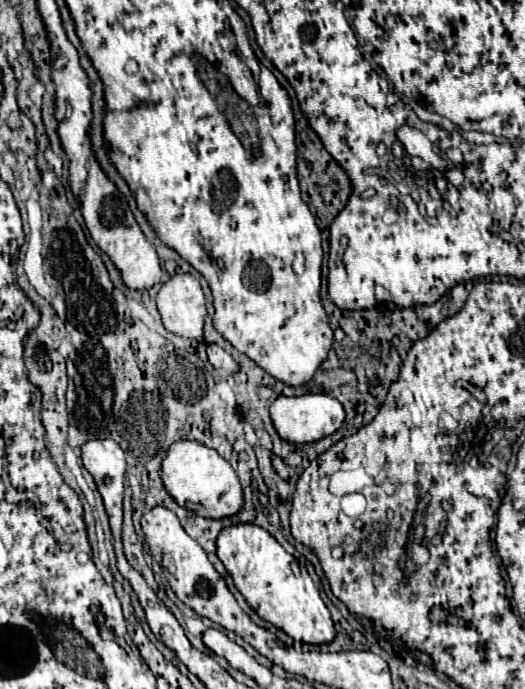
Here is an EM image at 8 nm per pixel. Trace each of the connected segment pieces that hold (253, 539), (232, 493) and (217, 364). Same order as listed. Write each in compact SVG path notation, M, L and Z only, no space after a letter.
M234 524L222 528L216 546L216 554L232 576L238 592L260 618L284 630L298 642L324 644L334 640L334 622L316 584L310 576L302 576L296 558L290 556L272 534L254 524Z
M182 440L174 442L162 460L160 478L164 482L166 492L186 510L196 512L204 518L224 518L236 514L242 504L242 488L232 466L214 450L204 446L202 442Z
M210 344L208 346L208 360L216 370L224 370L228 374L238 372L238 362L234 362L234 358L230 354L226 354L220 346Z

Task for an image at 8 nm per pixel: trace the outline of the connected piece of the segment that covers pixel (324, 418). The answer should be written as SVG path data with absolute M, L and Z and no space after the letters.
M306 394L306 396L294 396L294 398L278 396L276 402L270 406L270 416L282 440L292 444L308 444L334 434L344 422L344 408L336 398L328 394Z

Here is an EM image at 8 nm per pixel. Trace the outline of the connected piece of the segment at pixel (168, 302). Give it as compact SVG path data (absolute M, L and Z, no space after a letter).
M192 274L172 276L162 284L156 302L166 330L192 340L203 338L206 300Z

